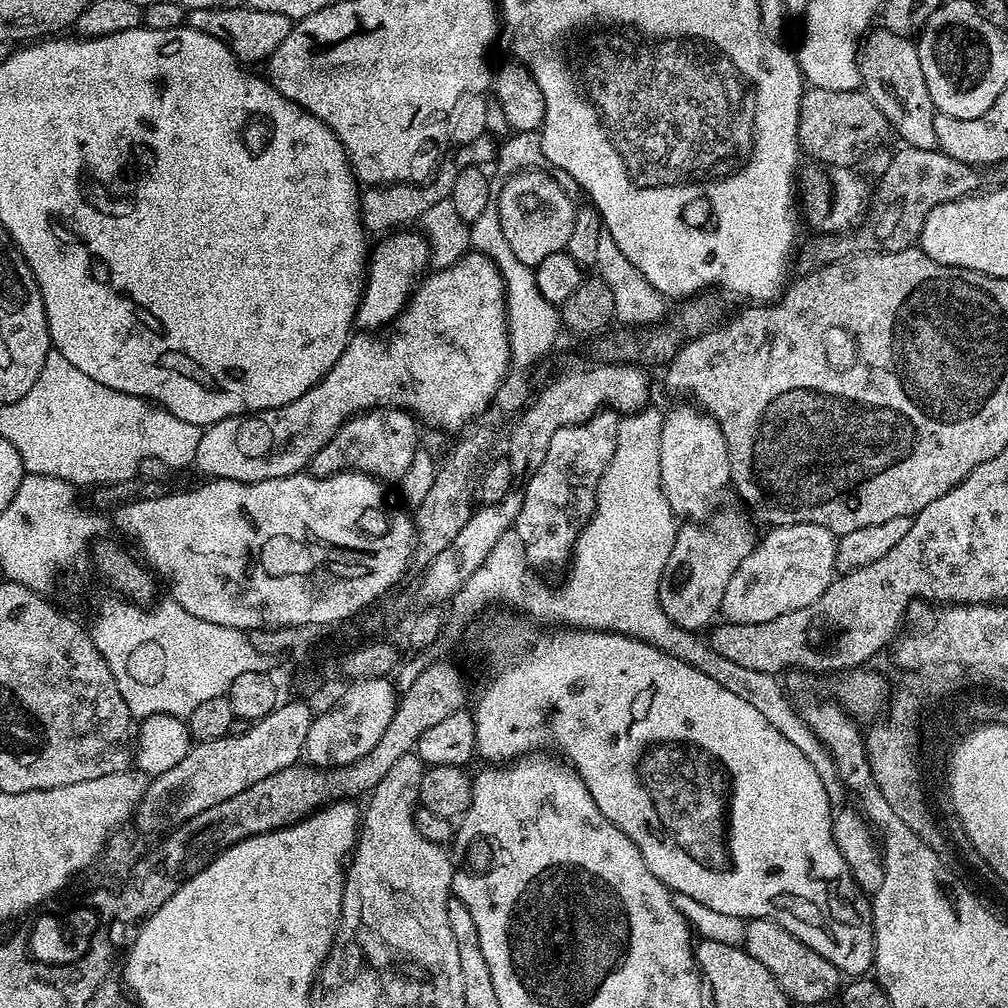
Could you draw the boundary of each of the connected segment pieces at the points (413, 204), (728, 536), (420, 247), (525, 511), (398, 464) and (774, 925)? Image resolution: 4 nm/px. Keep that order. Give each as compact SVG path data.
M485 134L466 145L457 147L452 157L449 155L437 167L434 175L427 182L418 184L390 184L387 186L368 186L360 194L360 221L364 224L365 233L380 232L388 234L401 226L408 226L411 222L419 221L430 206L438 206L438 202L449 199L452 194L452 183L454 178L464 168L475 168L477 166L488 166L497 158L498 144L491 135Z
M724 511L713 512L703 522L685 523L677 531L674 550L670 550L666 570L660 579L658 598L662 610L670 622L685 632L699 633L717 619L720 603L726 594L726 584L730 578L734 578L734 570L742 566L744 559L756 549L758 543L758 532L756 536L752 529L753 521L743 511Z
M396 230L385 235L380 245L371 249L364 277L364 293L356 311L355 327L360 330L384 330L403 312L422 277L429 271L432 250L428 237L419 231Z
M596 412L586 422L566 426L550 438L542 466L527 477L522 488L521 509L514 530L524 547L524 559L536 568L567 565L572 559L576 539L592 519L596 509L596 491L610 458L618 446L621 413Z
M372 408L352 416L314 454L307 471L321 480L339 472L365 472L381 482L403 481L404 475L411 472L414 454L418 451L420 436L416 433L418 421L410 412L402 408Z
M750 920L745 923L745 936L742 943L745 952L749 952L782 986L782 990L787 994L789 1001L796 1004L824 1004L828 999L835 997L841 991L842 973L822 958L818 950L810 950L806 942L794 938L790 930L778 926L778 922L773 920Z

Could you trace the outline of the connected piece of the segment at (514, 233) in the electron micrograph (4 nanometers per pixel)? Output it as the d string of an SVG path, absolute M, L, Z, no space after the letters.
M525 168L503 181L497 191L502 231L520 262L534 266L550 254L565 251L573 233L577 205L562 190L553 173L540 168Z

